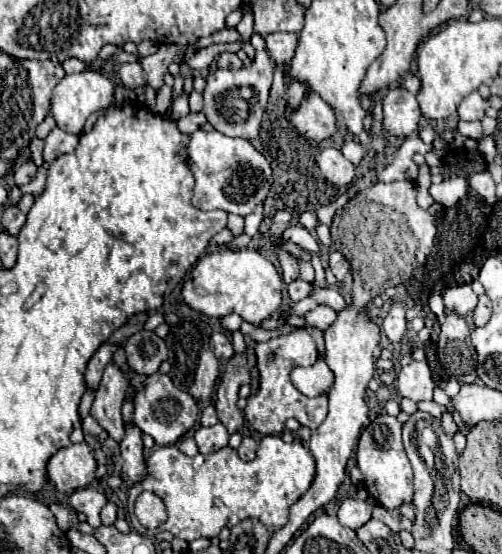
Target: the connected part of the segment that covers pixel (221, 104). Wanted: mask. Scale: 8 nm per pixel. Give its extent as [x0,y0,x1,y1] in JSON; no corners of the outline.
[204,34,274,140]

